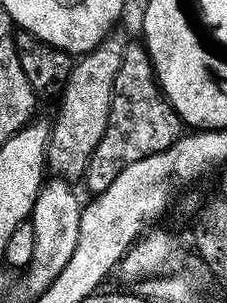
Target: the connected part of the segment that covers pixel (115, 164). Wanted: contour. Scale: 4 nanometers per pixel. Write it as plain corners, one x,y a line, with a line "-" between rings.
139,40
128,41
116,80
113,81
108,127
105,128
104,136
88,160
85,182
92,190
90,193
95,196
102,193
129,164
167,150
184,130
185,124
179,119
179,113
169,104
159,81
155,79
155,69
147,55
146,46

